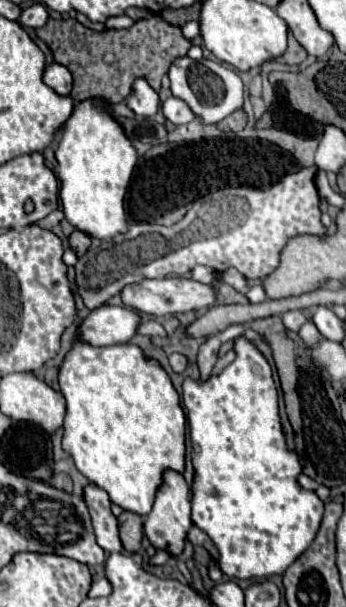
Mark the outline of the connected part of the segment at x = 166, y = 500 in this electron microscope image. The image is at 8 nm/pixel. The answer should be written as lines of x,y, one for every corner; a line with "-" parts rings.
166,469
162,475
162,485
158,487
156,501
152,511
144,519
144,533
150,539
150,543
156,549
170,549
172,555
178,555
184,549
186,543
186,533
192,527
190,521
190,495
188,495
188,485
184,481
184,475
172,469

